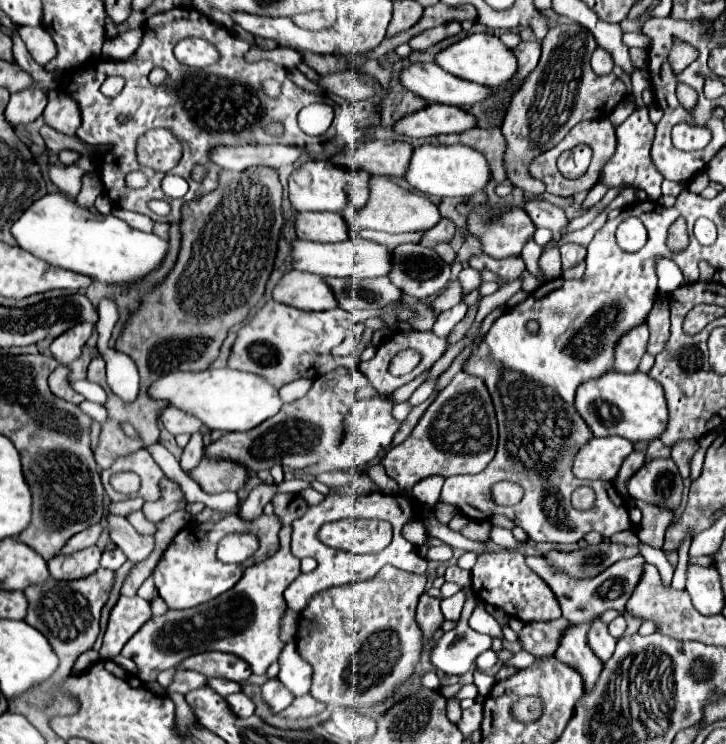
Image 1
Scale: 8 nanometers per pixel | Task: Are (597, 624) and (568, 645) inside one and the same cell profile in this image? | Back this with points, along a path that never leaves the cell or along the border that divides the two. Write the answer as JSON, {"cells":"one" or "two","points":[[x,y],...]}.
{"cells":"two","points":[[590,623],[588,643],[589,646],[593,649],[593,652],[595,652],[595,654],[602,661]]}

